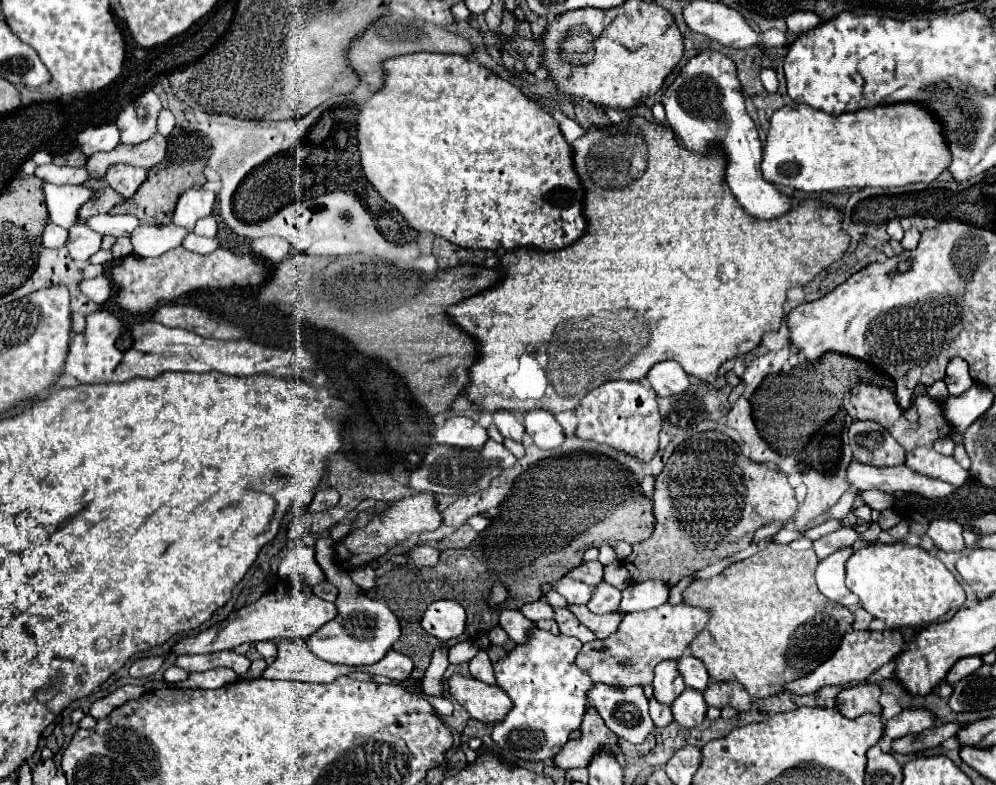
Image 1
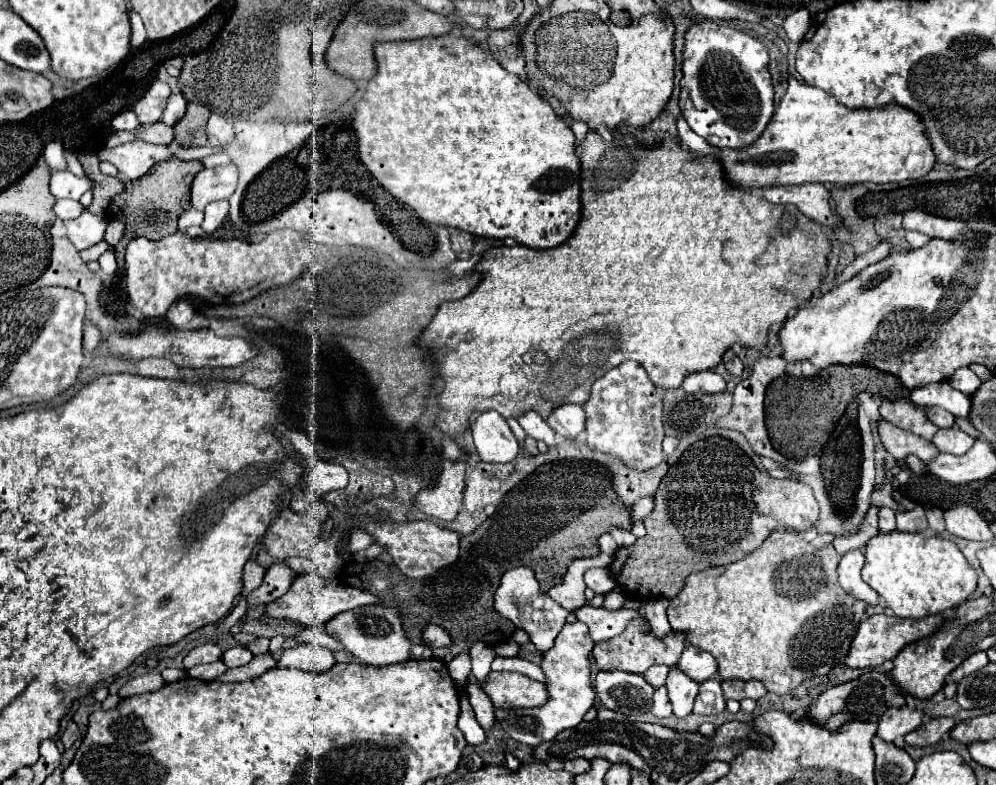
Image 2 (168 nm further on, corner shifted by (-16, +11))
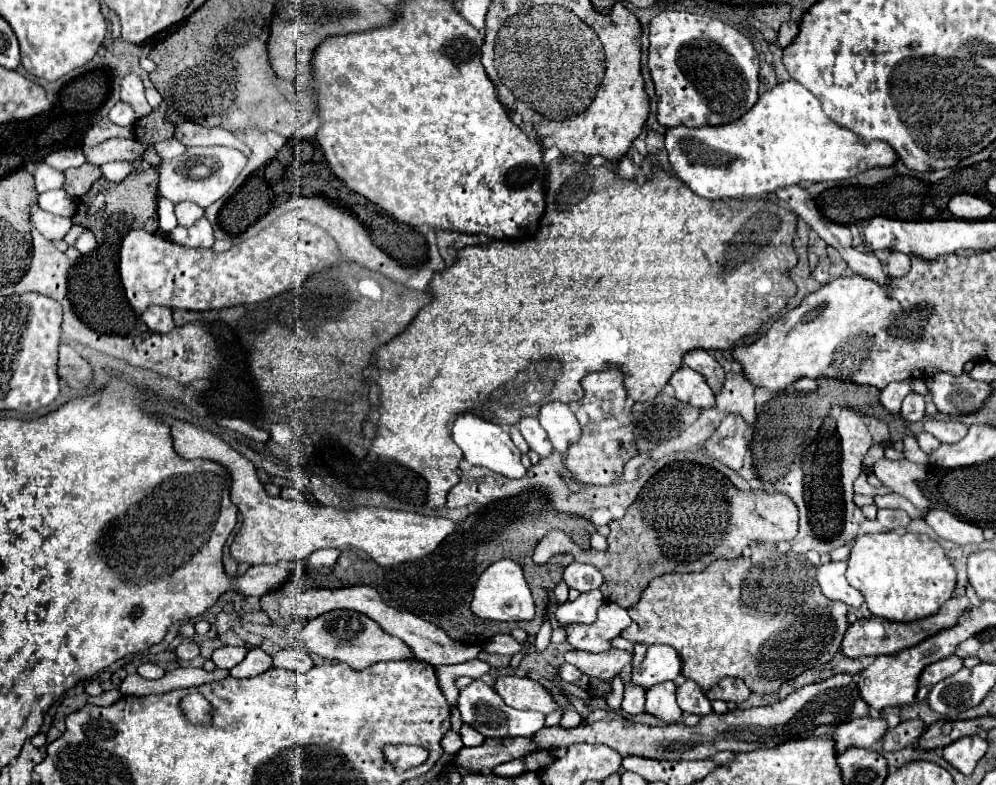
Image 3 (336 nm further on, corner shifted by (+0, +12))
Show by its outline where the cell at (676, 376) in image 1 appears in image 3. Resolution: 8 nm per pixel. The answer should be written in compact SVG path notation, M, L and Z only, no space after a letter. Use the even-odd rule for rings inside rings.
M682 366L670 378L670 386L674 388L674 396L680 402L692 404L696 408L710 408L710 406L714 406L714 392L706 384L706 378L700 372L694 372L688 366Z

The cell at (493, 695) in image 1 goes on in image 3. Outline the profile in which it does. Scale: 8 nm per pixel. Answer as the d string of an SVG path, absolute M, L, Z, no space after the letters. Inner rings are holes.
M498 676L494 682L494 690L502 696L502 700L510 708L520 710L538 710L544 714L550 714L556 710L556 702L552 696L544 690L544 686L530 678L520 676Z

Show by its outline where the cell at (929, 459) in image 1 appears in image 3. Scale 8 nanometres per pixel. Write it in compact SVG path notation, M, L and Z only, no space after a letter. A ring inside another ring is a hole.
M928 418L924 422L924 432L930 432L930 434L936 434L936 438L942 442L942 444L954 444L954 442L960 442L968 428L958 422L958 420L938 420L938 418Z

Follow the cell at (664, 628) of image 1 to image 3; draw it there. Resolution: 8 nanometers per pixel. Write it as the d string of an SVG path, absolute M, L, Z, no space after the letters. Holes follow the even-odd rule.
M570 650L566 652L566 662L574 664L580 672L602 678L602 680L612 680L622 672L626 664L630 664L632 652L626 650L608 650L602 654L592 654L592 652L582 652L582 650Z

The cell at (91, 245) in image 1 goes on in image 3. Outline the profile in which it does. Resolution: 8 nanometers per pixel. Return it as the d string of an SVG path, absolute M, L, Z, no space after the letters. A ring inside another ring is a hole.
M40 208L32 210L30 222L48 240L64 240L64 236L72 228L72 218L54 216L54 214L48 214L48 212L40 210Z

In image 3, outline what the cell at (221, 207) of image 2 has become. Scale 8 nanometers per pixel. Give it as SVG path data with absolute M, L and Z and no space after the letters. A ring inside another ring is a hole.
M202 216L196 224L192 224L188 228L186 226L178 226L176 230L172 230L170 238L176 244L184 244L184 246L192 246L192 248L198 248L198 246L210 248L214 244L212 226L210 226L206 216Z

